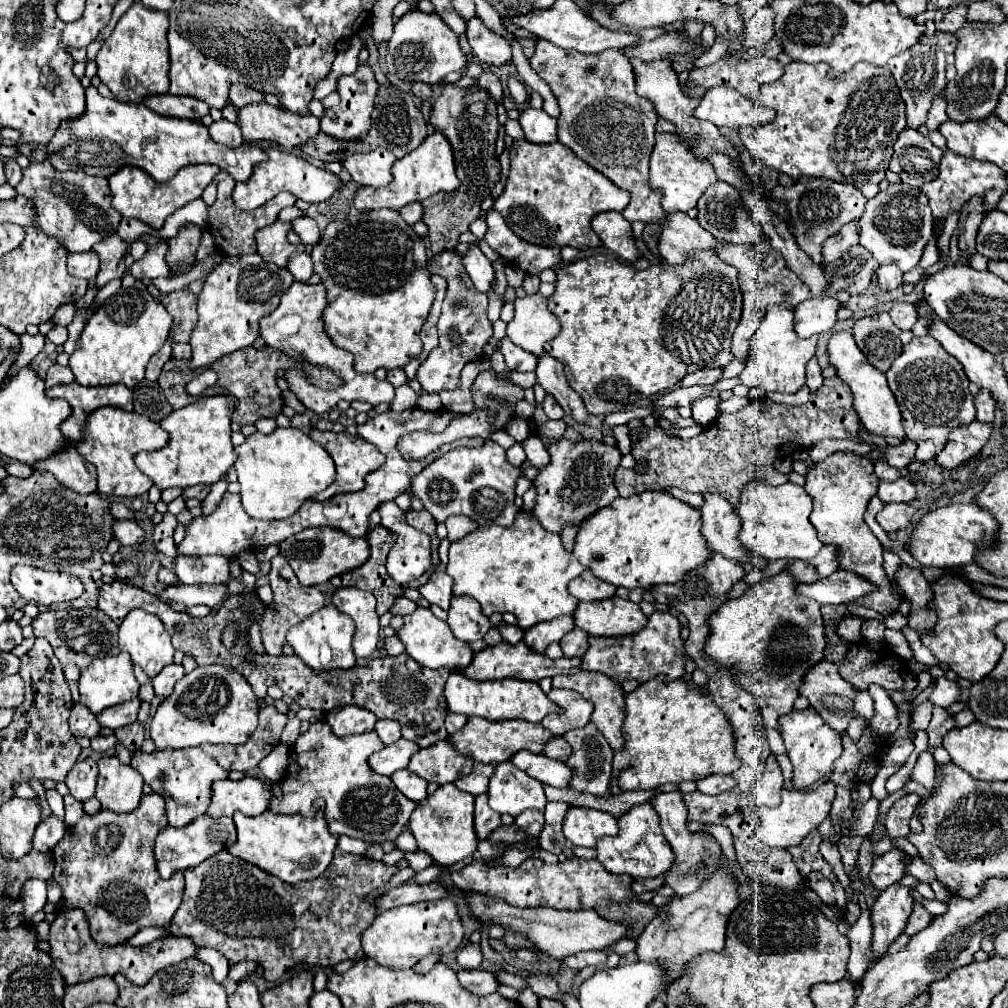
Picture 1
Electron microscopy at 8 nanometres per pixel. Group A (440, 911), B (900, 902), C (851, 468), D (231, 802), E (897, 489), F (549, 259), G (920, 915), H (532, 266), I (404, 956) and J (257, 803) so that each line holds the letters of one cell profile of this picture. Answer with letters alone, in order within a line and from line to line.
A I
B
C
D J
E
F H
G

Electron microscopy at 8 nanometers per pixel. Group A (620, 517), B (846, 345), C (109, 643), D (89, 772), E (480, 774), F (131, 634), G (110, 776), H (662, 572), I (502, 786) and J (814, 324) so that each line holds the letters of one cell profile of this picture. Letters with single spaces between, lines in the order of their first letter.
A H
B
C
D
E
F
G
I
J

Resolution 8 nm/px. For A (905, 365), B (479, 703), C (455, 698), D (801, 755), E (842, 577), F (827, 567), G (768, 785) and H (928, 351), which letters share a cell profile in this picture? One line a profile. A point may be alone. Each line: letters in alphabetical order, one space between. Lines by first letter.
A H
B C
D
E
F
G

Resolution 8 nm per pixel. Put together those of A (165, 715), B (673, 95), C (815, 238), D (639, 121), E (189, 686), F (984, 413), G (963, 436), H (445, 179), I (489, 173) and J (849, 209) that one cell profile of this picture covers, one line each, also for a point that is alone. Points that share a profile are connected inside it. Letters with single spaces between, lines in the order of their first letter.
A E
B
C J
D
F
G
H
I

